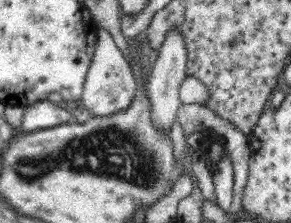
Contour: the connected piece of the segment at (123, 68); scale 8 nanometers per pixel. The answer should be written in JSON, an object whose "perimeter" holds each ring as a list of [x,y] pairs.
{"perimeter":[[[100,30],[80,104],[94,115],[111,115],[111,113],[123,109],[125,105],[129,105],[133,87],[135,87],[135,80],[133,80],[133,75],[129,72],[127,62],[123,59],[113,36],[105,30]]]}

